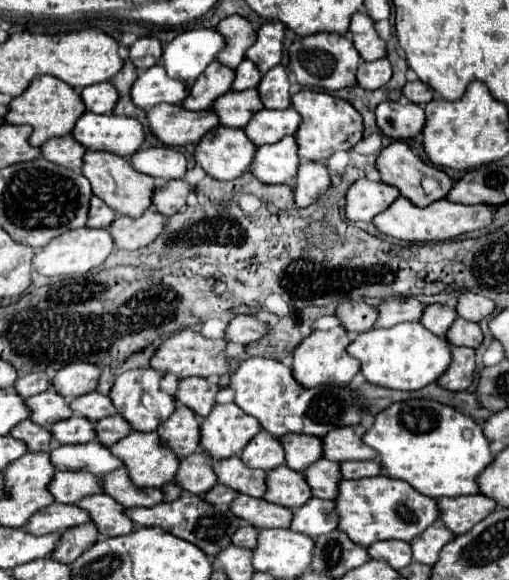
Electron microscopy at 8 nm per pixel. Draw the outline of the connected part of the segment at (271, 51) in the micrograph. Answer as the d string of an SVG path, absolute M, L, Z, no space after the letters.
M265 23L257 31L257 43L247 49L247 59L251 59L261 73L267 73L283 59L283 41L287 27L283 23Z

